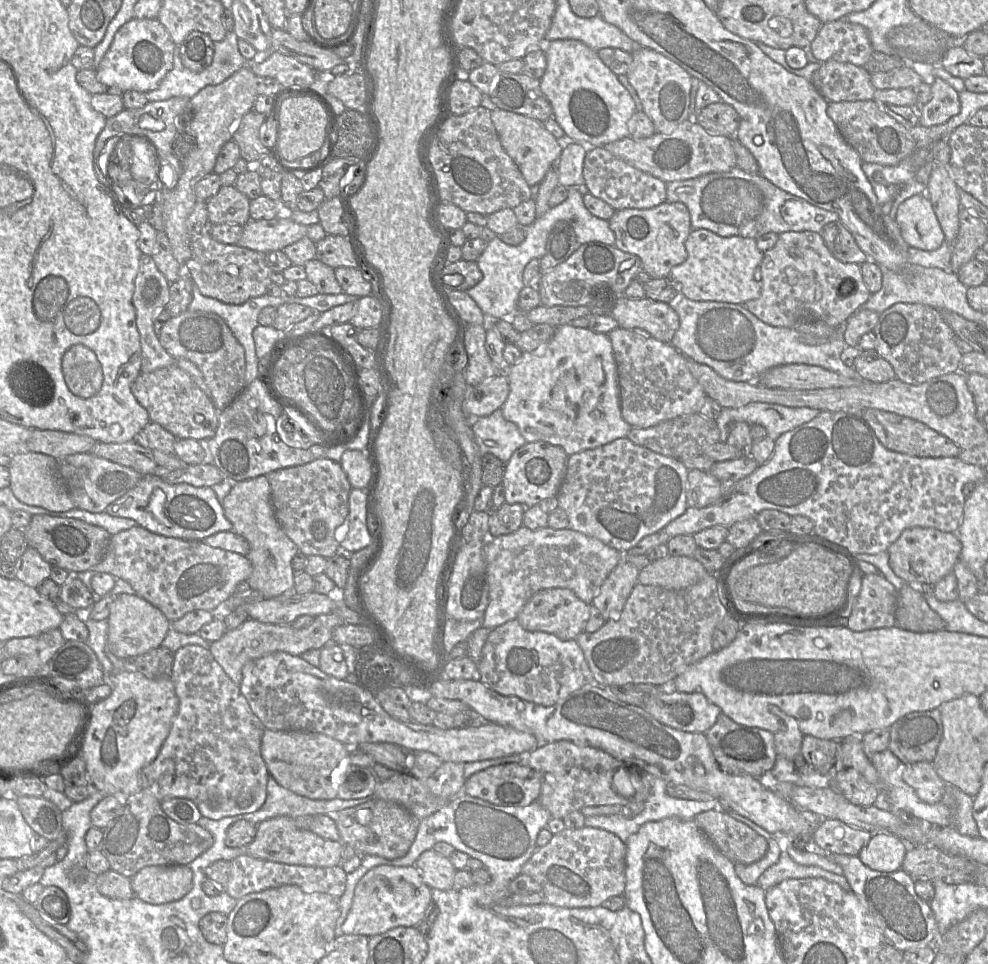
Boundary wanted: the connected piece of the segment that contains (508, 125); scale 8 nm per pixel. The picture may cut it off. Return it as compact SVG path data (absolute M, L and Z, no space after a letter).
M495 109L491 112L491 121L504 150L517 165L527 184L539 185L562 153L563 148L557 138L544 128L543 122L514 112Z

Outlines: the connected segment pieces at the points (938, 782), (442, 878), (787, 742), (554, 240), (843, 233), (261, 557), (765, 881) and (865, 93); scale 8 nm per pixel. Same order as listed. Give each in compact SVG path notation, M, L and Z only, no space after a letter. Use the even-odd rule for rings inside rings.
M931 762L906 764L903 780L914 789L917 796L928 804L941 802L945 783Z
M432 849L420 854L415 867L420 871L425 884L431 889L450 890L454 888L456 868L448 858Z
M769 705L768 709L785 724L784 729L773 734L775 751L779 756L793 761L798 754L801 754L801 744L804 735L800 732L793 717L787 715L775 705Z
M557 222L548 235L546 253L539 261L541 273L564 262L580 245L570 222Z
M841 221L828 223L820 234L831 254L841 262L860 265L869 261Z
M261 475L235 483L221 505L226 518L233 525L233 531L249 542L250 551L246 557L251 562L252 573L247 581L251 589L261 592L264 599L291 593L295 575L291 560L299 549L284 533L275 518L267 477Z
M781 851L778 862L761 874L756 885L765 891L787 879L805 878L824 878L836 883L845 891L851 891L851 887L843 875L829 872L818 866L798 864L787 851Z
M835 60L821 63L811 83L827 101L874 100L876 89L865 67Z

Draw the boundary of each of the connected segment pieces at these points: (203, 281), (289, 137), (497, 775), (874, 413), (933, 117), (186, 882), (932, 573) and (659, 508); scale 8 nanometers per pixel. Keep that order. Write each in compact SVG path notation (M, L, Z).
M209 233L193 238L191 257L183 265L183 276L188 276L193 285L204 296L214 298L226 304L243 304L247 300L265 295L267 286L272 283L271 269L266 264L265 253L239 246L216 241Z
M289 97L283 101L279 112L279 150L288 161L310 158L319 153L327 138L328 114L315 99Z
M517 763L501 764L479 771L470 776L464 786L464 793L501 807L523 808L538 800L541 791L541 777L532 768Z
M866 409L861 415L873 429L880 443L889 450L917 457L941 458L960 456L961 449L953 441L922 422L878 409Z
M933 75L931 99L922 107L919 124L925 127L940 125L960 112L959 93L946 81Z
M153 865L143 867L130 880L134 897L157 905L183 898L193 887L193 872L188 865Z
M912 527L905 529L889 546L887 552L889 566L893 572L909 585L909 583L936 584L944 576L953 572L954 565L960 559L961 550L962 544L957 533L943 532L935 528Z
M626 437L618 438L605 445L593 449L586 449L568 456L565 475L556 495L558 499L558 507L562 508L567 514L569 521L568 528L596 538L606 545L620 551L621 554L624 554L629 549L637 545L645 536L662 530L669 522L685 512L688 507L686 502L688 472L689 470L680 460L658 454L648 448L636 445Z

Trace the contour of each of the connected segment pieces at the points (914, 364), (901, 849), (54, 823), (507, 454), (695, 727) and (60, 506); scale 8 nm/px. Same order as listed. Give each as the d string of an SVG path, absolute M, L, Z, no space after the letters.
M896 303L883 311L878 318L877 324L873 329L873 332L876 336L876 348L875 351L885 360L887 360L893 367L896 378L911 385L920 385L924 382L927 382L933 378L958 372L960 369L960 361L963 352L959 349L957 344L957 337L951 327L946 323L946 321L943 319L942 314L937 309L924 305L924 304L918 304L918 303Z
M873 832L858 854L868 868L880 872L894 872L902 867L909 845L888 832Z
M17 796L19 809L32 830L49 841L62 832L62 811L43 797Z
M501 408L495 410L488 416L475 418L471 421L471 429L474 441L481 454L492 453L504 464L508 462L513 452L526 443L515 423L506 420L502 415Z
M658 693L642 706L658 722L676 730L706 733L722 713L701 693Z
M37 452L17 453L11 456L8 468L10 473L9 488L22 503L55 512L65 512L76 508L59 475L58 460L54 457Z

